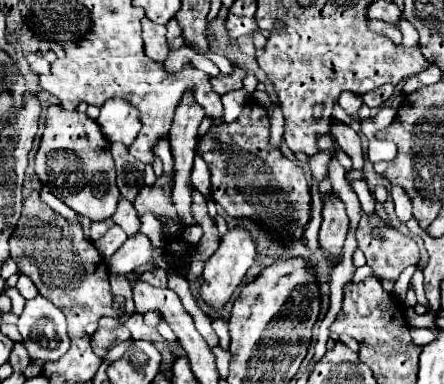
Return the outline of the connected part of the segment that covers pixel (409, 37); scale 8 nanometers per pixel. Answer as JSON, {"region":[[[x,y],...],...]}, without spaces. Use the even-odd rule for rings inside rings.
{"region":[[[401,16],[398,26],[402,33],[402,44],[406,47],[413,47],[418,45],[419,43],[419,34],[414,28],[414,26],[406,20],[403,16]]]}

